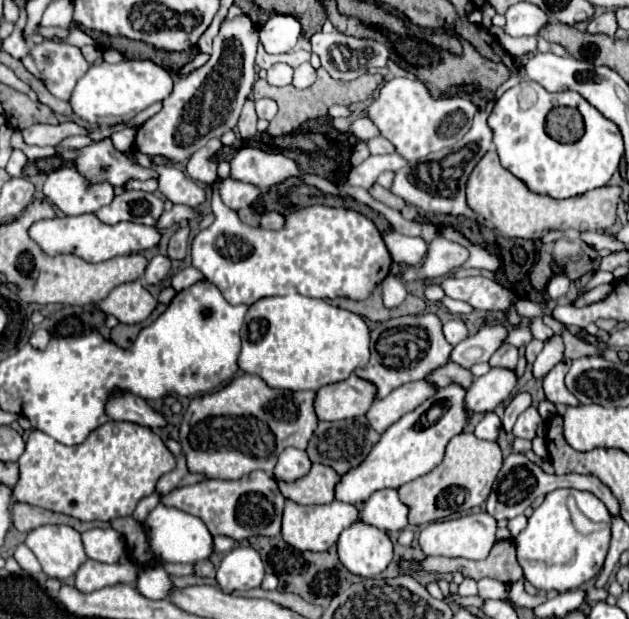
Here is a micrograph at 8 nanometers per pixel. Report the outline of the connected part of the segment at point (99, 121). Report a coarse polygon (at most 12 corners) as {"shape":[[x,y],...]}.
{"shape":[[150,60],[94,64],[70,106],[92,126],[134,118],[172,92]]}

